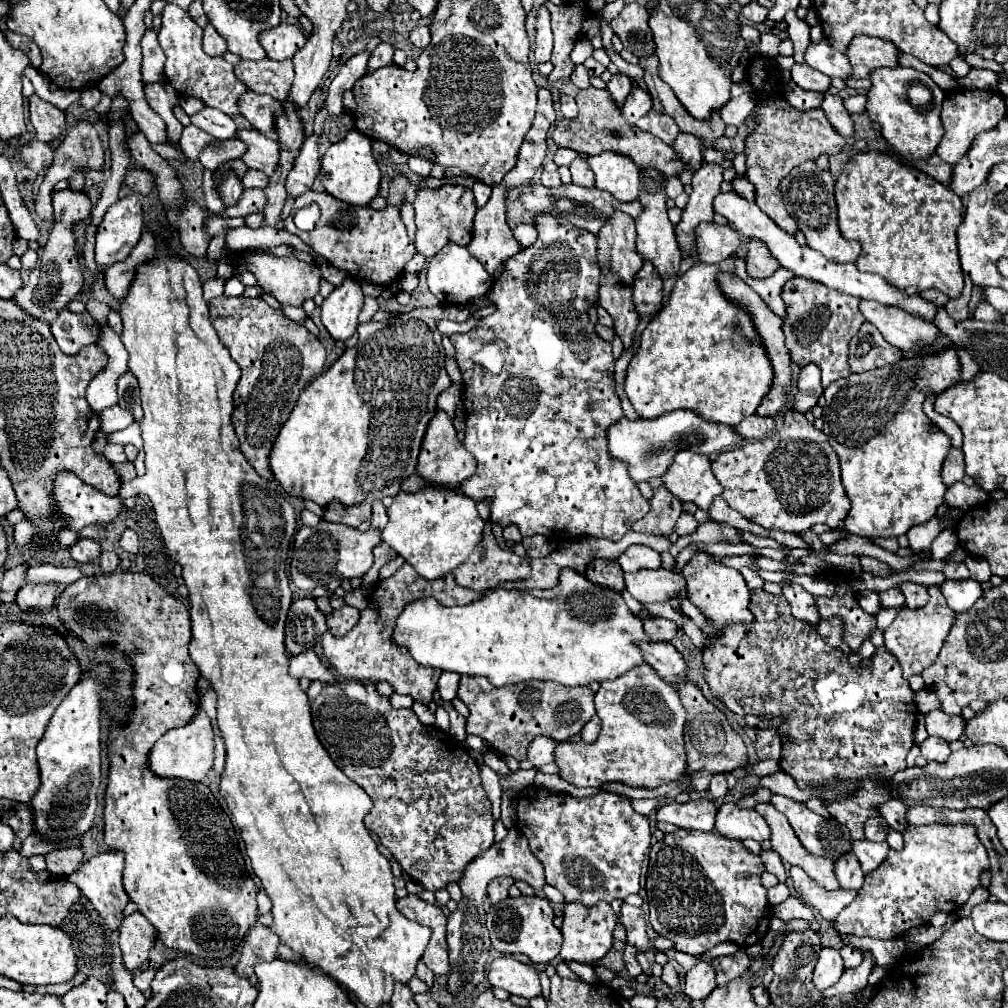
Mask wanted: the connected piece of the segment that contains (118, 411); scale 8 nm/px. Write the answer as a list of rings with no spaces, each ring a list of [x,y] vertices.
[[[112,406],[112,408],[106,408],[106,410],[100,412],[100,430],[104,434],[124,430],[132,422],[134,422],[132,414],[128,414],[128,410],[124,410],[120,406]]]

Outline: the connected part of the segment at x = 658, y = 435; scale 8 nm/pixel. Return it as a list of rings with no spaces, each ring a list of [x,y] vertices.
[[[676,410],[672,414],[664,414],[662,418],[652,418],[652,420],[622,418],[608,430],[610,456],[628,462],[628,472],[634,482],[662,476],[668,470],[668,466],[674,462],[676,452],[680,450],[692,450],[704,456],[718,456],[726,448],[732,448],[740,442],[742,436],[732,426],[710,422],[692,410]]]

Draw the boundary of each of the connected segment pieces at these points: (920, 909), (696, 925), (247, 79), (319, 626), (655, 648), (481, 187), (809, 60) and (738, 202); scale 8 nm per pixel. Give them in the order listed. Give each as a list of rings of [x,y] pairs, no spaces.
[[[970,824],[910,826],[910,830],[904,832],[904,850],[902,852],[890,850],[884,864],[880,864],[874,872],[866,876],[864,890],[860,890],[860,896],[856,896],[854,902],[836,916],[832,928],[840,934],[850,932],[854,936],[870,936],[880,940],[898,938],[902,932],[910,928],[928,924],[936,910],[950,914],[962,904],[966,904],[974,888],[980,884],[980,872],[986,868],[988,868],[987,850],[978,840],[974,826]]]
[[[682,828],[672,834],[666,834],[650,850],[650,868],[646,876],[650,924],[656,934],[672,940],[674,948],[686,954],[704,954],[722,942],[754,946],[766,936],[772,918],[766,888],[760,882],[762,872],[764,864],[760,856],[746,850],[742,842],[720,838],[720,834],[716,832],[688,832]]]
[[[264,58],[260,62],[240,60],[240,64],[234,66],[234,74],[252,92],[270,94],[280,102],[288,98],[292,82],[294,82],[292,60],[284,60],[284,62],[276,62],[270,58]]]
[[[298,598],[292,602],[286,618],[286,650],[290,656],[314,648],[326,632],[326,618],[318,610],[314,598]]]
[[[650,642],[650,644],[640,644],[640,650],[644,654],[644,660],[664,678],[664,682],[676,686],[680,682],[686,682],[686,662],[682,654],[670,644],[670,642]]]
[[[476,182],[474,184],[474,188],[472,188],[472,192],[474,192],[474,196],[476,196],[476,206],[480,208],[480,206],[484,206],[486,202],[488,202],[488,198],[490,198],[490,192],[492,192],[492,188],[488,186],[488,184],[484,184],[484,182]]]
[[[822,40],[820,44],[810,44],[806,54],[806,64],[820,70],[822,74],[830,76],[830,78],[850,78],[852,74],[852,64],[848,62],[848,58],[836,50],[832,50],[832,46],[828,46],[826,40]]]
[[[728,192],[728,194],[718,194],[714,200],[714,210],[718,214],[722,214],[724,218],[728,218],[730,224],[734,224],[734,228],[738,228],[738,232],[742,232],[748,238],[756,238],[760,242],[764,242],[768,246],[768,250],[772,252],[772,256],[788,270],[792,270],[796,276],[826,284],[828,288],[840,290],[844,294],[850,296],[858,296],[858,298],[868,298],[868,300],[876,300],[884,306],[896,306],[902,308],[904,312],[924,318],[928,322],[934,322],[936,314],[938,314],[938,304],[922,298],[922,294],[906,294],[904,290],[888,284],[882,276],[878,274],[870,274],[870,272],[860,272],[854,264],[838,264],[838,262],[830,262],[826,256],[822,256],[816,250],[810,250],[806,244],[800,246],[796,242],[796,238],[792,234],[788,234],[786,230],[782,230],[780,226],[776,226],[754,202],[748,202],[746,198],[742,198],[736,192]]]

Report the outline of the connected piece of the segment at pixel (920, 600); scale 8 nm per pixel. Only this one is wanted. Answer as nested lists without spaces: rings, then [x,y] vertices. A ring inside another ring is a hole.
[[[904,582],[904,584],[900,584],[900,590],[906,596],[906,606],[908,608],[922,608],[922,606],[928,604],[928,598],[930,596],[926,592],[926,586]]]

